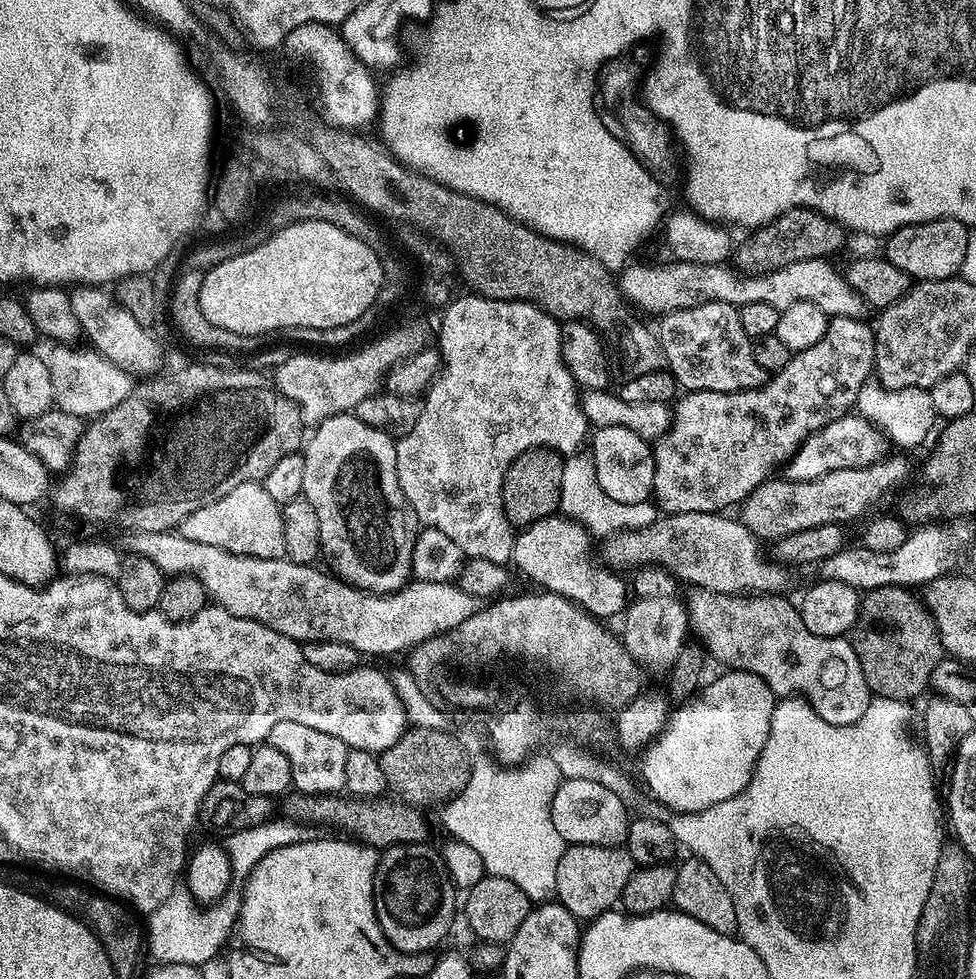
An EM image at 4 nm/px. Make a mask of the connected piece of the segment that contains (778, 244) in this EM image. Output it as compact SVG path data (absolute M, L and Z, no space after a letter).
M795 208L793 212L785 212L779 219L755 229L749 236L752 237L741 248L739 245L734 260L740 263L739 271L745 276L758 276L807 259L832 258L843 246L846 232L835 220L815 212L813 208Z

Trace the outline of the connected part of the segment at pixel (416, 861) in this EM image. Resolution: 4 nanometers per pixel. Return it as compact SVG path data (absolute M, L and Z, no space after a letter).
M425 842L410 844L394 844L391 848L383 849L376 865L376 881L372 887L372 900L376 903L376 917L380 929L384 931L384 939L393 944L398 951L420 952L433 951L444 940L444 935L452 928L452 919L458 914L456 893L458 888L453 883L439 847L431 848Z

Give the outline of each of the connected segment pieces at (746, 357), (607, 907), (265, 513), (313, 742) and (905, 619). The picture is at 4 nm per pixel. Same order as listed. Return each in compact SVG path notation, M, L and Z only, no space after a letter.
M706 302L705 305L671 312L659 322L658 335L667 371L675 376L683 389L690 392L745 392L748 388L761 388L768 383L770 373L754 356L754 340L746 334L739 307L726 302Z
M568 844L558 863L555 899L567 912L584 922L613 911L621 903L626 886L638 868L628 850L624 846L607 848L593 844Z
M261 481L242 483L218 502L207 504L199 510L199 517L208 519L208 530L198 538L207 545L218 546L239 556L258 557L263 560L283 559L285 550L285 526L283 511Z
M278 722L274 730L270 730L267 743L290 758L292 788L304 792L300 794L336 794L344 788L346 758L350 749L346 742L342 742L342 738L314 730L314 726L304 726L302 722Z
M896 584L869 589L861 599L852 643L866 682L879 699L912 701L931 685L933 670L946 656L934 615L911 592Z

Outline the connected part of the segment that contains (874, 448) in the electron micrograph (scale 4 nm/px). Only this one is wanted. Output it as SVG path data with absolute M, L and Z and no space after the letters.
M849 414L819 428L786 466L787 475L793 480L818 480L834 470L865 468L885 459L884 451L890 447L885 429L877 426L869 417Z

